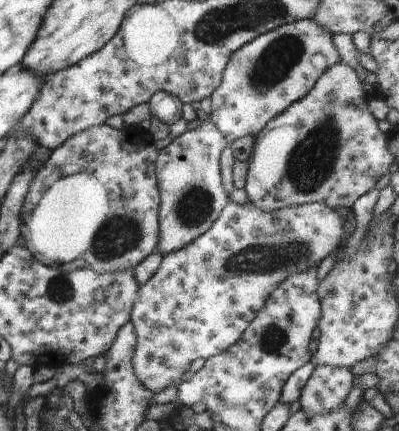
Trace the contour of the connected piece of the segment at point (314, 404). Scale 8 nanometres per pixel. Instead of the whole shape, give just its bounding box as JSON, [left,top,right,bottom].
[298,366,354,415]

